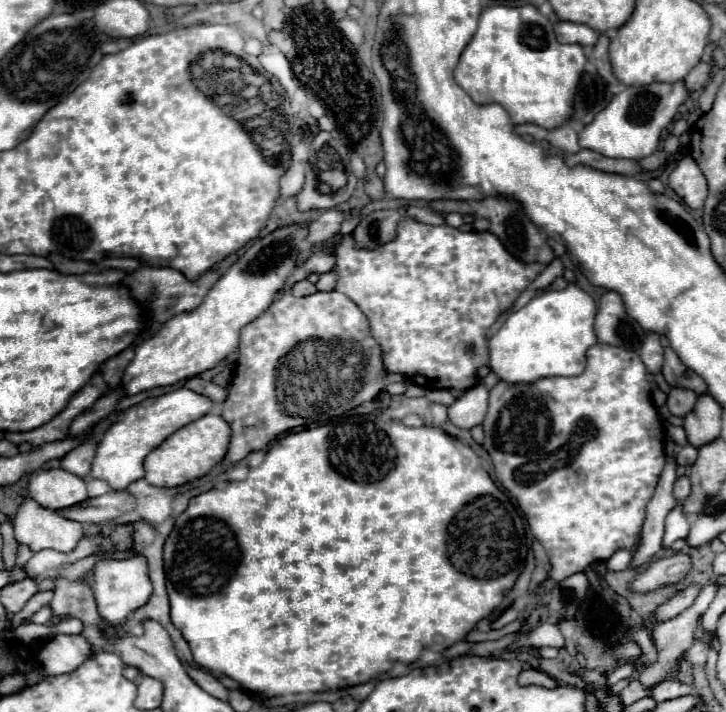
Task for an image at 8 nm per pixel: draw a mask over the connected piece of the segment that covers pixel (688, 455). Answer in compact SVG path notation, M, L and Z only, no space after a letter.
M686 445L686 447L682 447L682 449L678 451L678 465L682 465L682 467L686 467L686 465L692 465L692 463L696 461L696 455L698 455L696 447L692 447L692 445Z

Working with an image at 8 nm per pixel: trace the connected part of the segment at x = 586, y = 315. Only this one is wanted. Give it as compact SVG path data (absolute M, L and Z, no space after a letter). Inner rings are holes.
M568 285L562 291L544 291L542 295L536 295L528 305L524 305L520 311L512 313L506 323L494 333L494 337L488 341L490 347L490 369L498 375L498 379L506 383L534 383L544 377L554 375L580 375L586 367L586 351L594 343L598 343L594 335L594 317L596 317L596 303L594 299L578 289L576 285Z

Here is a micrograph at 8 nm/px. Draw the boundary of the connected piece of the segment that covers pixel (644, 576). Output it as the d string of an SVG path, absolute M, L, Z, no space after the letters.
M674 553L652 561L646 569L638 571L636 577L628 583L632 593L652 593L668 585L680 583L692 569L692 559L686 553Z

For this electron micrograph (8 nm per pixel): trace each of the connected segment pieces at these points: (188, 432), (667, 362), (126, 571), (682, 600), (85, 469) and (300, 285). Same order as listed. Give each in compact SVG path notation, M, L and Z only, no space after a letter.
M206 413L204 417L188 423L186 427L172 433L162 445L158 445L144 459L144 479L154 487L178 487L190 483L198 477L204 477L218 465L230 443L230 427L218 413Z
M670 347L664 349L664 367L662 367L662 373L664 373L664 377L666 377L666 381L670 385L686 387L686 389L692 389L696 393L706 393L704 379L698 377L688 367L684 367L682 361L678 359L678 355Z
M132 557L126 561L108 559L96 563L94 567L94 597L98 603L98 613L106 623L110 623L116 629L124 627L128 617L138 607L142 607L146 599L150 599L150 591L152 591L152 583L148 579L148 567L144 557Z
M688 587L684 591L680 591L674 599L670 599L662 607L658 607L656 617L658 619L672 619L672 617L676 617L678 613L682 613L684 609L688 609L692 605L692 601L698 597L698 593L700 593L698 587Z
M86 439L82 445L78 445L76 449L72 449L68 455L60 459L60 467L78 477L86 477L90 473L94 453L96 453L96 441Z
M304 279L304 281L298 281L290 291L292 291L296 297L306 297L306 295L316 293L316 287L314 287L308 279Z

